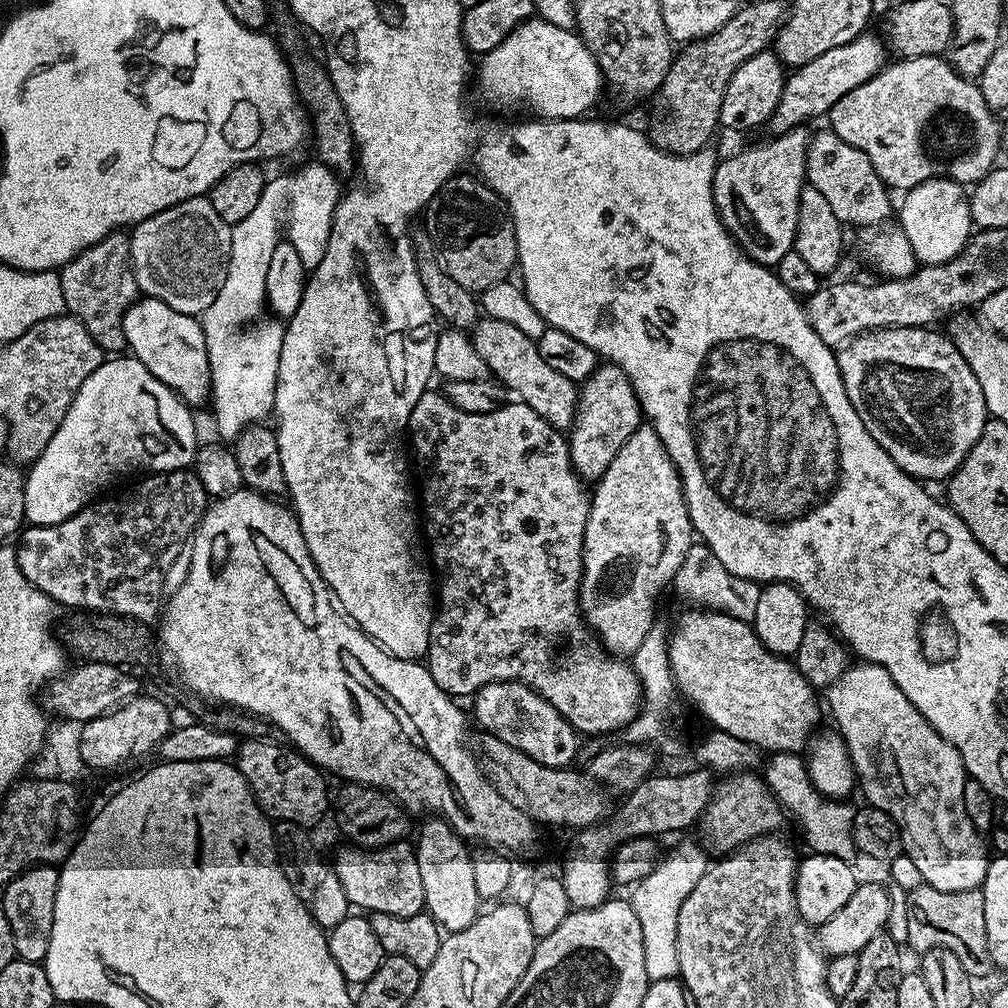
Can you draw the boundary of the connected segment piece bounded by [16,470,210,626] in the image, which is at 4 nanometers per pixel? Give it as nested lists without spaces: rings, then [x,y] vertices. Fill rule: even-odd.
[[[192,470],[148,474],[141,480],[144,481],[133,492],[112,496],[109,500],[97,499],[78,514],[66,518],[66,522],[25,527],[18,536],[16,561],[26,579],[57,605],[65,604],[76,608],[72,610],[87,610],[92,614],[123,616],[145,626],[155,625],[165,595],[164,571],[179,558],[183,548],[185,551],[196,525],[204,517],[210,497]]]

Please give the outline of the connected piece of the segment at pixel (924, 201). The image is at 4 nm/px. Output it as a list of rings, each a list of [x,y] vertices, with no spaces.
[[[939,176],[936,180],[927,180],[907,189],[903,196],[904,201],[898,204],[898,228],[906,234],[921,265],[950,262],[950,258],[954,258],[968,245],[974,235],[974,225],[970,196],[965,185]]]

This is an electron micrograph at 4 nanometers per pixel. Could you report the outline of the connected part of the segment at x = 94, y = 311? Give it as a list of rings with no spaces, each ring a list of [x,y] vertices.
[[[117,230],[102,238],[93,248],[80,252],[58,272],[67,315],[76,317],[82,326],[86,326],[90,338],[98,342],[105,354],[120,354],[125,351],[128,339],[124,333],[124,315],[141,295],[129,252],[129,237]]]

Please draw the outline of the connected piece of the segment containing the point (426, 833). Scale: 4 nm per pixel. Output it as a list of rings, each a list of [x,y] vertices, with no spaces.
[[[428,818],[420,828],[420,837],[414,840],[418,875],[422,878],[422,894],[427,915],[431,916],[445,933],[466,930],[482,908],[482,901],[474,886],[474,866],[469,845],[445,820]]]

